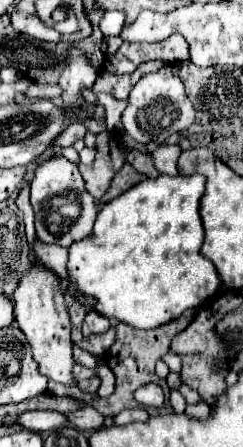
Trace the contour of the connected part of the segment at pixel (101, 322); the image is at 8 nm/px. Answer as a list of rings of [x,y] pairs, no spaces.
[[[88,311],[86,319],[84,319],[82,333],[88,337],[92,333],[104,333],[104,331],[108,331],[108,327],[110,327],[108,317],[100,317],[100,313],[96,313],[96,311]]]

